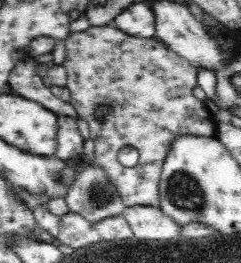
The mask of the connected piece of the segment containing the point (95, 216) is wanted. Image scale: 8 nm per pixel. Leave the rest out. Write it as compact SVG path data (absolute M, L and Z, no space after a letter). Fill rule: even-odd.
M95 166L83 168L65 202L70 212L81 215L91 225L107 217L121 215L125 208L105 174Z

